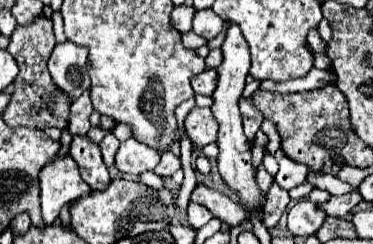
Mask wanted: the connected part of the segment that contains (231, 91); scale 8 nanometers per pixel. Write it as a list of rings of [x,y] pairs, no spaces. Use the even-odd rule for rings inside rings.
[[[230,23],[224,45],[222,45],[222,53],[224,53],[224,61],[222,65],[216,69],[218,71],[218,87],[214,91],[214,105],[210,107],[216,121],[220,123],[220,131],[218,131],[218,147],[220,153],[216,157],[218,161],[218,173],[224,179],[226,187],[236,193],[236,197],[240,199],[242,207],[248,209],[250,213],[256,211],[258,219],[262,219],[262,207],[266,203],[264,193],[260,191],[258,183],[256,183],[256,169],[252,165],[252,153],[250,153],[250,145],[248,139],[242,133],[242,125],[240,125],[240,111],[238,111],[238,99],[244,91],[244,79],[248,75],[250,69],[250,53],[248,53],[248,43],[244,41],[244,35],[240,33],[240,27],[236,23]]]

